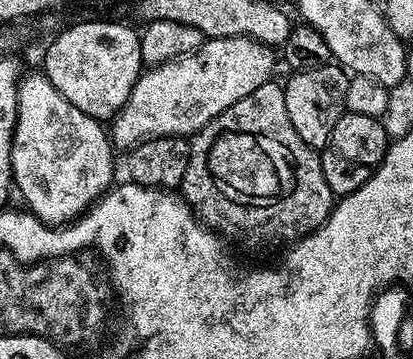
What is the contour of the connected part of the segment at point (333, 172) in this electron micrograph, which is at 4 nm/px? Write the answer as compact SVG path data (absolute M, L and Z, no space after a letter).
M349 111L343 113L336 127L332 127L328 143L320 150L324 183L328 183L335 198L347 197L352 191L364 187L364 183L368 183L368 179L380 167L387 148L388 136L379 118Z

